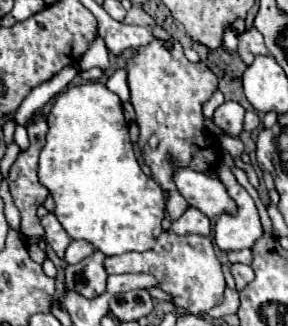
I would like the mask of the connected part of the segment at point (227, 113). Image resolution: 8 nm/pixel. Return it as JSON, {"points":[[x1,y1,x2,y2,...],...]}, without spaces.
{"points":[[226,101,214,113,214,123,220,129,224,129,228,135,234,135,234,137,240,135,242,121,244,121,244,107,234,101]]}

